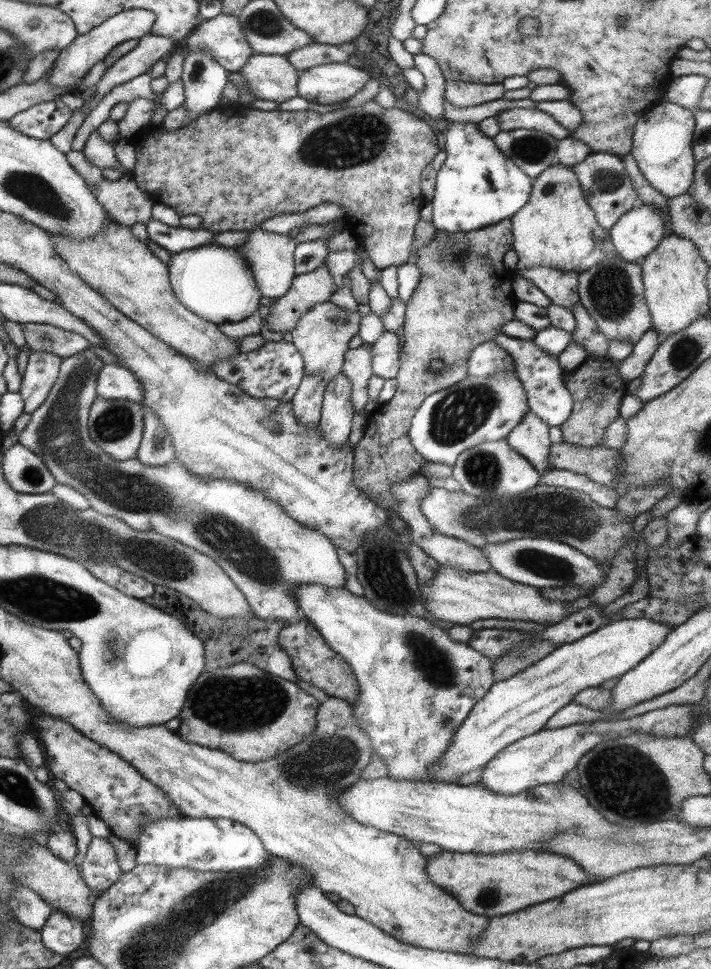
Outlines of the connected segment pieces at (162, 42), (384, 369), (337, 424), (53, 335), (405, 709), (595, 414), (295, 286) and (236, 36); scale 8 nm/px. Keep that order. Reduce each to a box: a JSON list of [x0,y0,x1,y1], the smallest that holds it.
[[88,33,175,110],[370,331,400,380],[318,373,354,445],[21,324,89,359],[292,584,494,782],[558,354,627,448],[267,262,335,334],[183,13,254,72]]

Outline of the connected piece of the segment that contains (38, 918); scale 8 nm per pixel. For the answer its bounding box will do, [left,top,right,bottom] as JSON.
[8,885,52,930]

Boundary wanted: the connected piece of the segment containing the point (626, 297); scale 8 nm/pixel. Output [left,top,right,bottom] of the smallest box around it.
[577,254,652,345]

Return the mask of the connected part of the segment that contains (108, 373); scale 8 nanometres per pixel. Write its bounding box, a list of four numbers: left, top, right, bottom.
[96,364,144,403]

